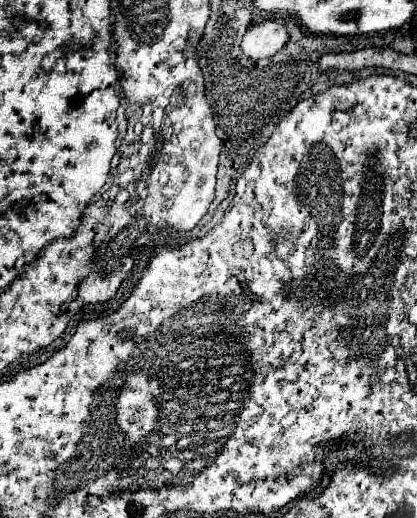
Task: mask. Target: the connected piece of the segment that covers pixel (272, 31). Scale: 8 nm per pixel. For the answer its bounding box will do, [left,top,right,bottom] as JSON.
[242,19,288,59]

